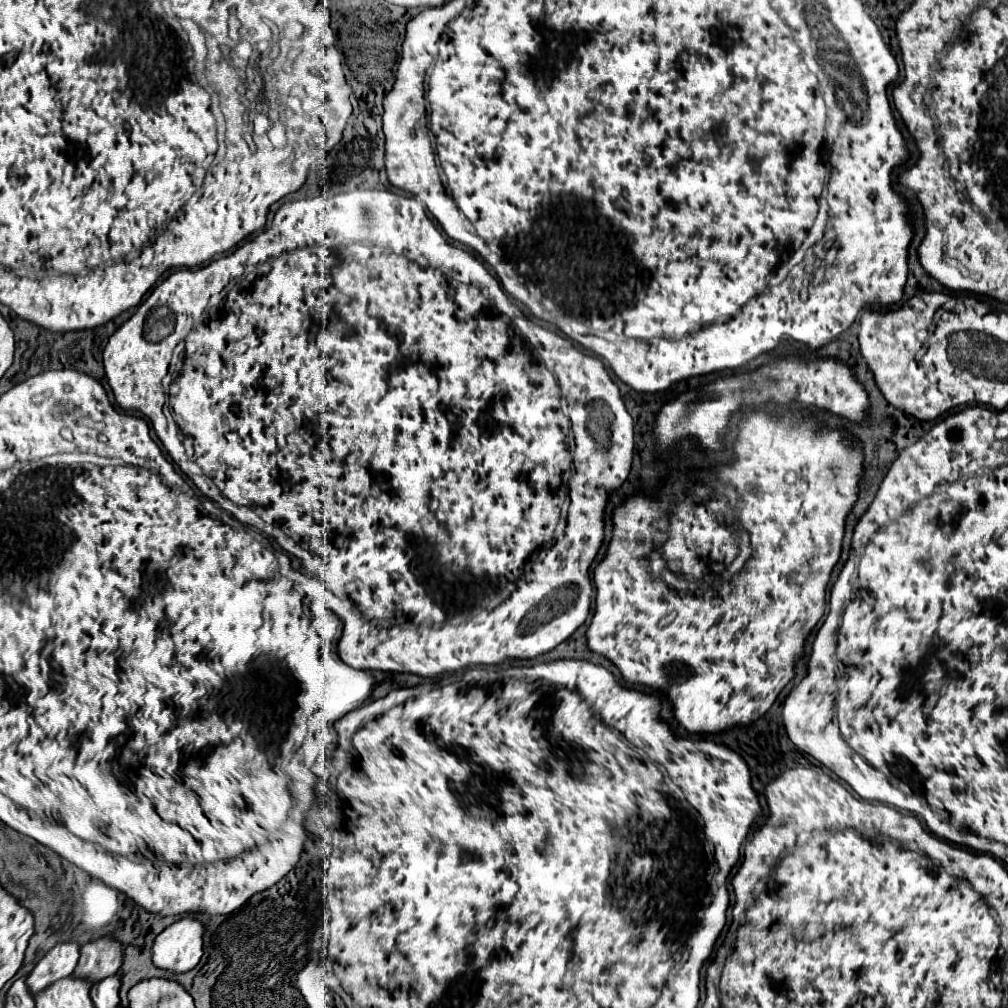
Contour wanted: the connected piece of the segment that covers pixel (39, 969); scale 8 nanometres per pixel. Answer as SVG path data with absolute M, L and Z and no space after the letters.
M75 941L57 943L51 951L47 951L45 957L35 965L35 969L31 971L27 979L31 993L35 995L39 993L39 989L45 989L53 981L71 975L77 967L79 951L81 951L81 945Z

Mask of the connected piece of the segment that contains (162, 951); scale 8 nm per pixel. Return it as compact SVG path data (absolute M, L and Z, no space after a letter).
M185 917L175 921L155 937L153 963L175 973L193 969L203 955L203 933L205 927L199 919Z

